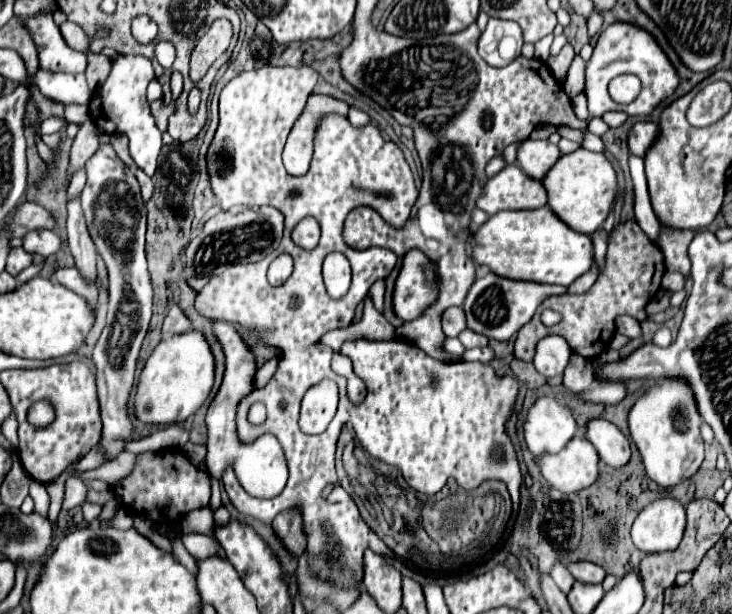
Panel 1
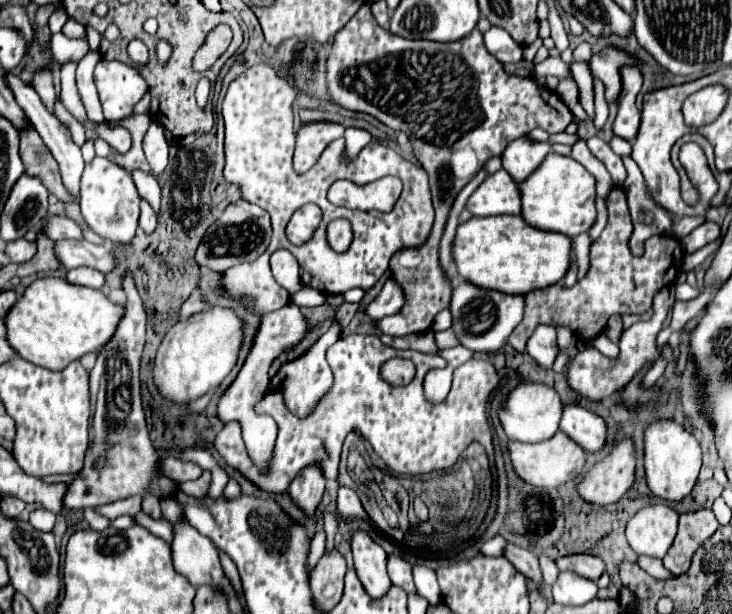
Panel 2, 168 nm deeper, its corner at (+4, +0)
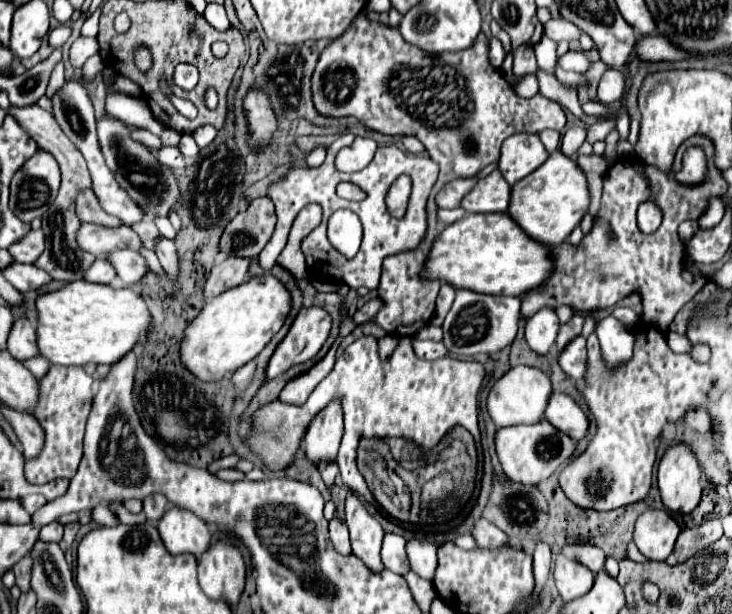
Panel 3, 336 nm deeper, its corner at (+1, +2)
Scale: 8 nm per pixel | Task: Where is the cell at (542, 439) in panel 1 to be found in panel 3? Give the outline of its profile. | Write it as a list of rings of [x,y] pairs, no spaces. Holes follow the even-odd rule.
[[[516,365],[510,367],[506,375],[502,375],[490,389],[486,409],[494,421],[494,425],[508,427],[508,425],[522,425],[522,423],[538,423],[546,409],[546,399],[552,393],[550,379],[536,367],[530,365]]]

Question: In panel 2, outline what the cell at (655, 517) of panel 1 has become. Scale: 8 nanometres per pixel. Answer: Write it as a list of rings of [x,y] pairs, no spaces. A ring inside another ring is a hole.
[[[647,505],[627,521],[627,541],[637,555],[663,559],[677,535],[679,513],[667,505]]]

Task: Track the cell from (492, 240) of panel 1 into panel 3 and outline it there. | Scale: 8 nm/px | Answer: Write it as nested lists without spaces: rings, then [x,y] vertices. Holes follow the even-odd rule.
[[[468,213],[460,221],[448,225],[442,229],[442,233],[432,243],[432,249],[428,253],[428,259],[424,263],[424,269],[420,271],[422,279],[428,281],[446,281],[454,289],[470,289],[476,293],[486,295],[522,295],[526,289],[534,289],[534,285],[540,285],[546,281],[544,277],[550,277],[550,247],[526,237],[522,229],[514,223],[514,219],[508,213]]]

